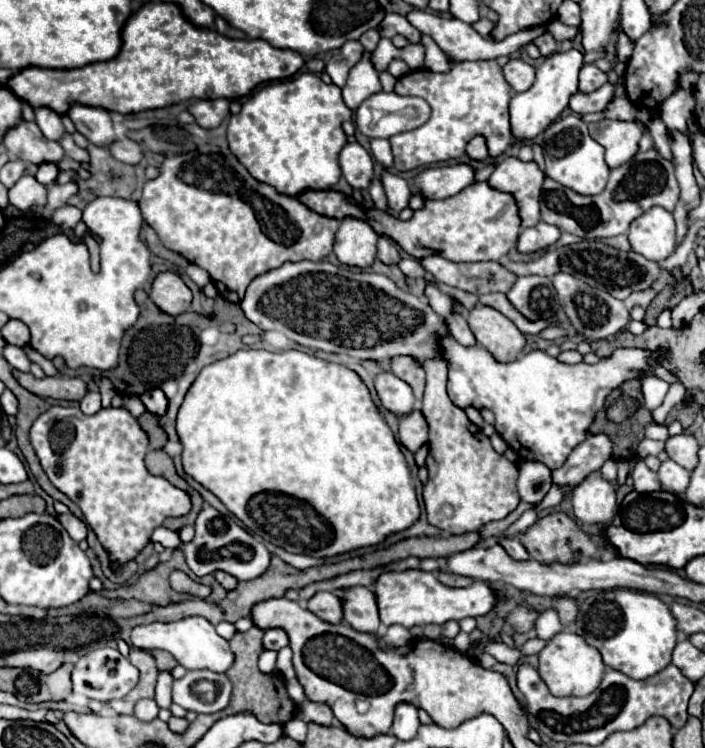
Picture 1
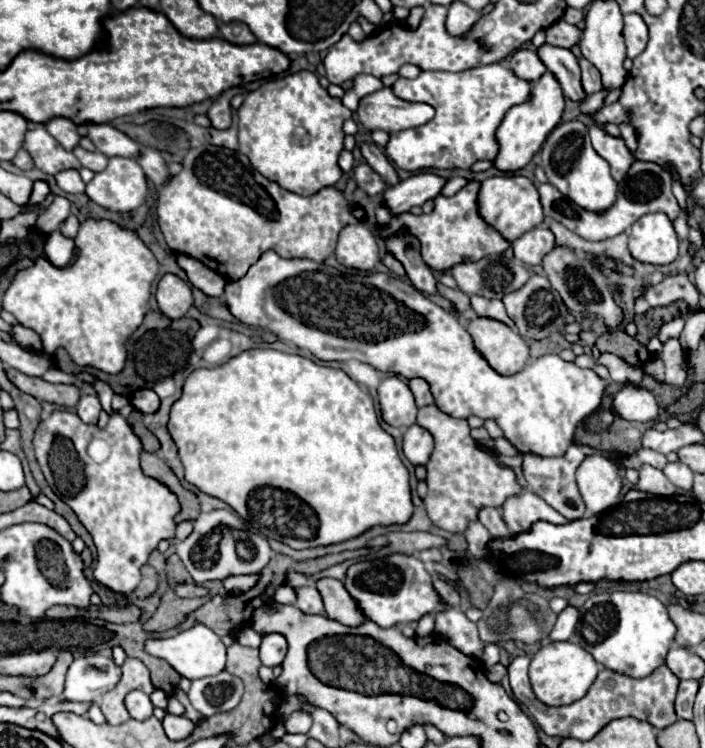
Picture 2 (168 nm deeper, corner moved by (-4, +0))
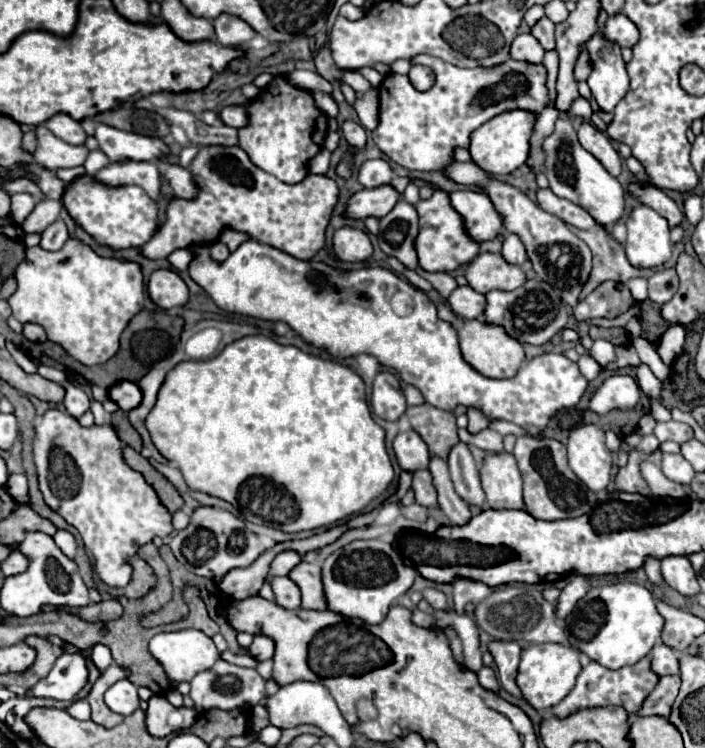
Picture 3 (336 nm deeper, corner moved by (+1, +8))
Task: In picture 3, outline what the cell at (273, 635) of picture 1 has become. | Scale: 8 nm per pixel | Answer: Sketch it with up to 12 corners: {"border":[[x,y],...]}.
{"border":[[263,634],[253,638],[249,654],[257,660],[273,658],[275,642]]}

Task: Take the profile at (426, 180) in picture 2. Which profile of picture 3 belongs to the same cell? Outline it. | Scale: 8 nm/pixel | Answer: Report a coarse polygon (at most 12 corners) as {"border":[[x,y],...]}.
{"border":[[391,186],[355,192],[343,216],[383,218],[401,196]]}

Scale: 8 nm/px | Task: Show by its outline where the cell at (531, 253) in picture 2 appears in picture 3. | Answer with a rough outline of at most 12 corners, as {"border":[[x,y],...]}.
{"border":[[515,234],[505,236],[501,254],[509,264],[527,260],[525,246]]}

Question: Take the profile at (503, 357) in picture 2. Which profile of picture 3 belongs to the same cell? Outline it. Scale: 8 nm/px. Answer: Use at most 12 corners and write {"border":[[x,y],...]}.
{"border":[[467,320],[459,346],[487,378],[511,378],[523,346],[503,328]]}

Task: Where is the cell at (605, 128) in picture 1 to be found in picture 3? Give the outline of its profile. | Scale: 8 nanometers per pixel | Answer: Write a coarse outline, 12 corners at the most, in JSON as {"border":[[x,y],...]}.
{"border":[[583,122],[579,144],[611,176],[621,174],[621,156],[607,134]]}

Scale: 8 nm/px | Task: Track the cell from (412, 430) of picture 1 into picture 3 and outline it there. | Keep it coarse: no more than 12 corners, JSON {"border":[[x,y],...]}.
{"border":[[415,430],[397,434],[393,452],[401,470],[429,466],[429,448]]}

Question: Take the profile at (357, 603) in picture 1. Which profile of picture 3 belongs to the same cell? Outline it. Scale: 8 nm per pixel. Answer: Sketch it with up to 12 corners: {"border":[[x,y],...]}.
{"border":[[299,562],[289,578],[301,608],[327,610],[321,564]]}

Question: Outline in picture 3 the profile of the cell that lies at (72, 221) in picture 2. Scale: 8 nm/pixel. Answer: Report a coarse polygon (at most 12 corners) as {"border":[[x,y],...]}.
{"border":[[63,220],[41,234],[39,246],[55,252],[63,248],[69,234]]}

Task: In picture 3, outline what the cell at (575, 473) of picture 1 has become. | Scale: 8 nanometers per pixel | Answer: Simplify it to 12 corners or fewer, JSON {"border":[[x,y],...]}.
{"border":[[519,436],[525,512],[577,518],[599,496],[553,438]]}

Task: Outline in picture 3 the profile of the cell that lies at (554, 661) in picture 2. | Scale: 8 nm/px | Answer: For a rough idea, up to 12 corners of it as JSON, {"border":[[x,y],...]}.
{"border":[[531,644],[517,686],[537,712],[559,704],[581,672],[579,652]]}

